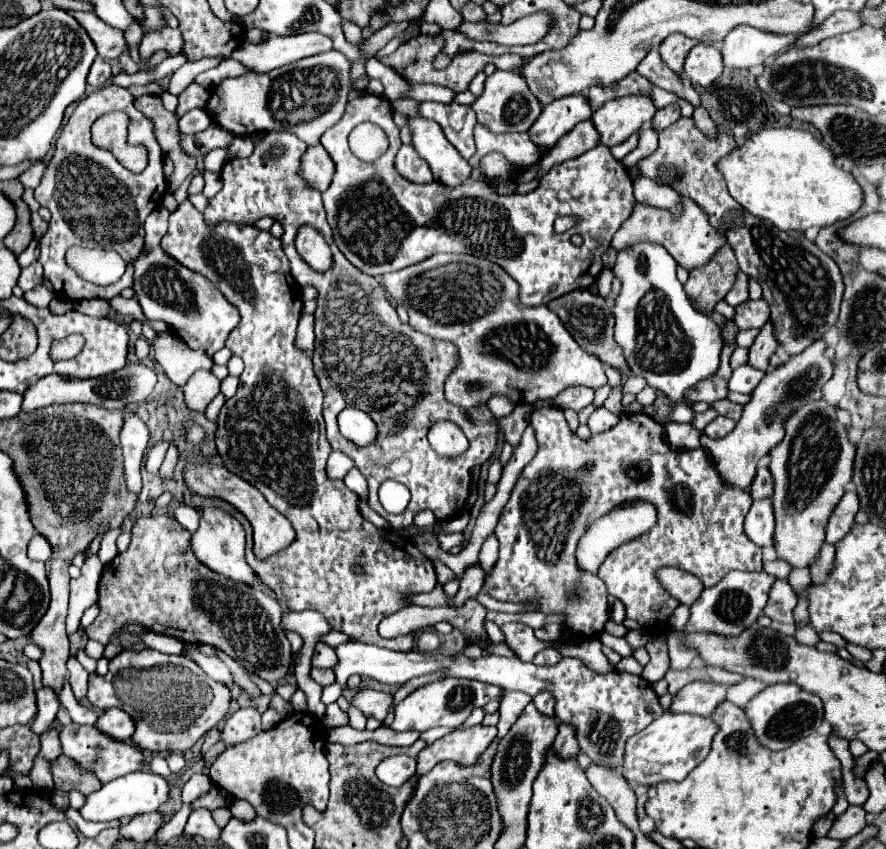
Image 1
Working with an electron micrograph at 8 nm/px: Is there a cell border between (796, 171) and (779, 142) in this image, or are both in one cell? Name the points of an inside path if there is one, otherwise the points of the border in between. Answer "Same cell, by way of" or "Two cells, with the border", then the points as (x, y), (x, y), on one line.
Same cell, by way of (792, 159)

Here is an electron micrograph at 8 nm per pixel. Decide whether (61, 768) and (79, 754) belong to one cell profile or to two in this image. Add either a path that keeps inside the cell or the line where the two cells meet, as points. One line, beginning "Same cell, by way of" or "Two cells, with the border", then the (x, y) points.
Two cells, with the border (61, 755), (72, 760), (79, 769), (94, 775), (95, 779), (99, 780), (99, 783), (103, 783)

